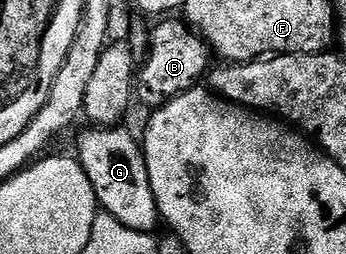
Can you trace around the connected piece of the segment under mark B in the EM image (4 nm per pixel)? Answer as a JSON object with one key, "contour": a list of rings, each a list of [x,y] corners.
{"contour":[[[163,19],[159,26],[152,28],[151,32],[151,49],[148,51],[147,60],[141,65],[141,70],[137,75],[137,97],[148,105],[148,110],[154,111],[163,105],[168,105],[174,97],[179,97],[185,91],[196,88],[199,81],[208,76],[209,66],[213,61],[213,54],[207,48],[207,42],[187,24],[186,20],[171,21],[175,19]]]}

